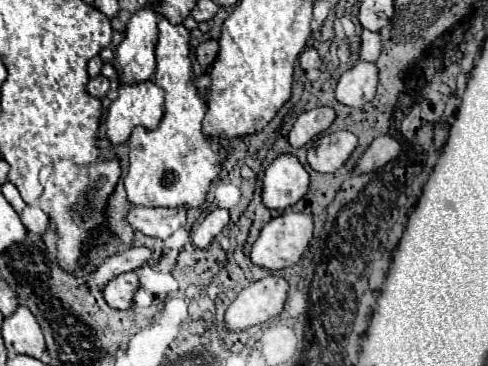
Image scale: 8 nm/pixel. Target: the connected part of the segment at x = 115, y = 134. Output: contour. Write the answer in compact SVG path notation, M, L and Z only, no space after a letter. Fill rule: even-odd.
M154 82L122 84L120 98L108 108L106 138L112 144L122 144L130 138L136 126L156 128L164 112L164 90Z

